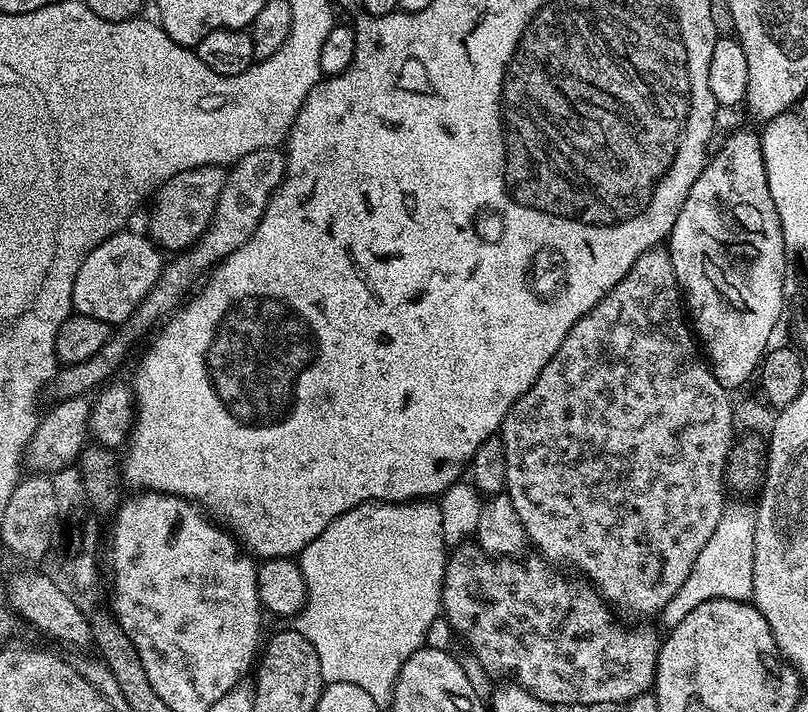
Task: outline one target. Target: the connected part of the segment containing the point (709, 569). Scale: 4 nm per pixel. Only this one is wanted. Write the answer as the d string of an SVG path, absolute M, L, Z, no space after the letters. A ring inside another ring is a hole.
M744 504L727 505L718 527L698 554L690 575L683 582L680 590L670 598L663 610L658 614L658 621L665 631L672 631L690 611L702 602L712 600L749 601L753 592L753 550L756 514Z

